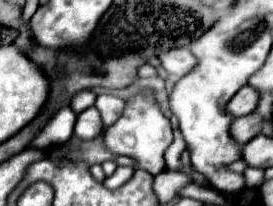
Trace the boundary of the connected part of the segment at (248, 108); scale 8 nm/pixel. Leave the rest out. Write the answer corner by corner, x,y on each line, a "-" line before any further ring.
244,86
240,88
232,100
226,104
226,112
234,118
240,118
240,116
248,116
252,114
252,108
256,108
256,90
250,88
250,86

